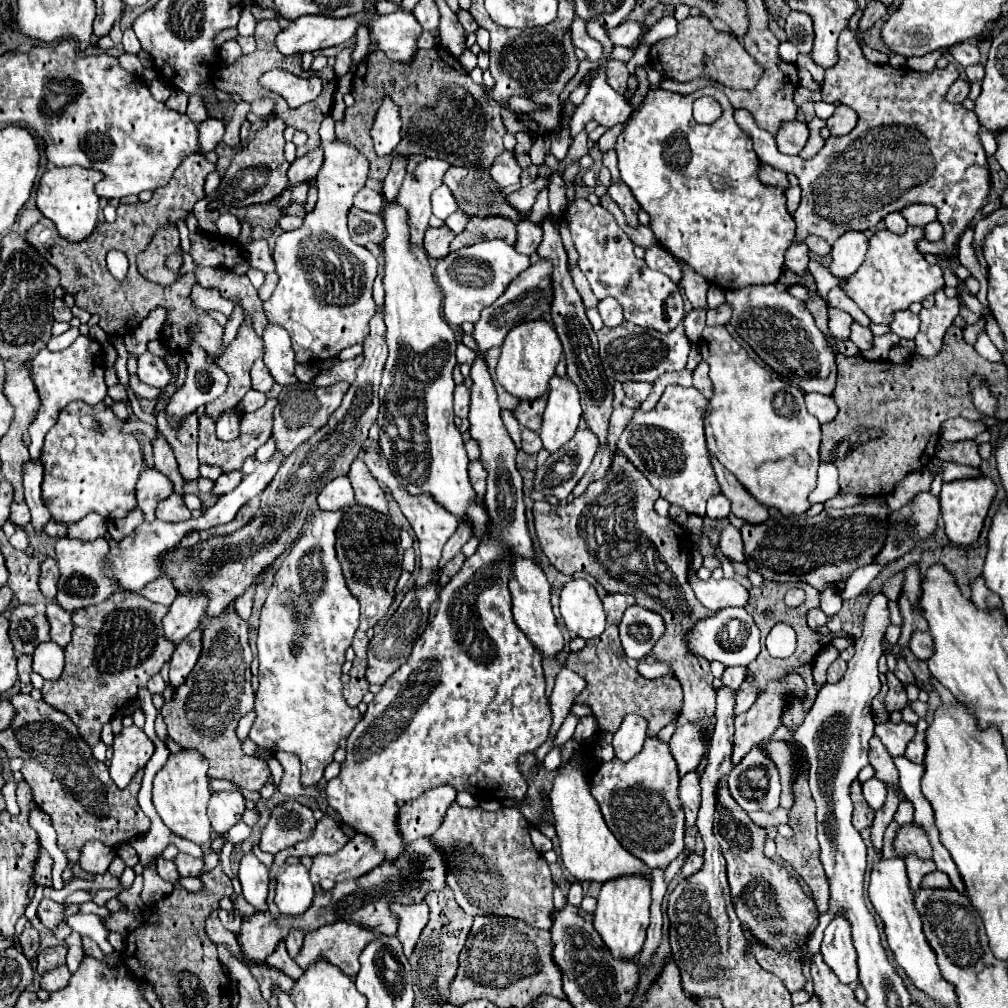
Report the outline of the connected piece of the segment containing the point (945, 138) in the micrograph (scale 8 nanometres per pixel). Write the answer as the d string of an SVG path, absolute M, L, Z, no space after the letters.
M848 28L840 34L838 40L840 60L836 68L826 70L826 80L821 84L822 100L828 103L844 102L846 106L858 112L858 126L846 136L830 136L824 148L812 160L800 160L794 156L786 156L778 152L774 136L756 126L754 116L744 110L734 110L734 118L738 126L752 138L754 150L764 164L772 168L788 168L786 172L794 172L800 180L802 188L802 202L794 212L796 222L796 242L804 242L806 236L816 234L826 242L834 242L840 238L842 232L848 230L868 230L876 226L886 214L894 210L902 210L908 204L932 204L938 208L938 220L942 222L944 238L940 242L918 242L918 250L923 254L932 253L938 256L952 256L954 244L958 236L968 228L972 216L986 204L986 196L990 190L990 172L986 162L986 152L978 140L980 124L974 112L968 112L962 104L952 104L946 100L948 88L958 80L960 72L954 64L932 72L916 72L908 66L892 68L872 64L864 58L862 46L856 40L854 32Z

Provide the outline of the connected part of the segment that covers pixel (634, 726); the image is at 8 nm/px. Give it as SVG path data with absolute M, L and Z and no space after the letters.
M628 714L614 734L612 748L618 760L628 762L632 756L636 756L646 740L646 720L636 714Z

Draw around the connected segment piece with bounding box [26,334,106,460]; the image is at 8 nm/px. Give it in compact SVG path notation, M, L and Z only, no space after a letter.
M78 336L74 340L74 344L70 344L66 350L60 352L50 352L48 348L40 350L40 354L34 356L34 360L28 360L26 366L32 368L30 376L36 384L36 392L40 396L40 408L36 418L32 420L32 424L28 426L28 434L30 434L30 456L40 460L40 452L44 446L44 436L46 432L56 424L56 416L60 414L60 410L74 402L74 400L82 400L86 404L98 404L106 398L106 384L104 384L104 352L102 346L92 340L90 336Z

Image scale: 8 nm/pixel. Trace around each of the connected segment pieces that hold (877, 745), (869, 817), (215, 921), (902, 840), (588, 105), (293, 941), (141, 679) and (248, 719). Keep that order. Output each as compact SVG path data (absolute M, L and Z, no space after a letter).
M872 736L870 740L870 764L876 770L876 778L882 780L884 784L892 784L892 786L900 786L900 778L898 778L898 770L892 762L892 756L888 754L886 746L880 742L878 736Z
M860 780L852 782L852 802L854 802L854 828L856 830L864 830L872 824L874 820L874 812L868 806L868 802L862 796L862 784Z
M212 912L212 914L208 916L208 920L206 920L206 934L208 934L208 938L212 938L216 944L220 944L220 942L226 944L226 946L232 950L232 954L240 958L238 940L236 940L236 936L234 936L230 930L224 928L224 924L222 924L220 918L218 918L218 912Z
M916 824L900 826L894 846L902 856L916 852L920 858L932 858L932 846L930 846L928 838L924 836L924 832L920 832L920 828L916 828Z
M598 72L584 102L578 106L574 116L570 117L570 139L574 139L592 120L604 126L616 126L622 124L632 112L634 108L624 100L624 96L616 94L614 88L606 82L606 74Z
M300 930L290 932L290 936L286 938L286 948L288 948L288 954L290 954L292 958L296 958L296 954L300 952L300 948L302 948L302 940L304 940L304 934L302 934Z
M116 592L104 604L96 604L92 608L80 608L74 612L74 632L70 644L64 648L66 666L58 680L46 680L42 688L42 698L60 708L60 712L68 714L74 724L78 724L84 740L94 746L100 742L100 730L112 716L122 710L126 704L138 698L138 692L146 688L146 682L160 672L160 668L172 658L176 644L164 636L162 618L166 612L144 612L144 598L136 592Z
M252 709L252 711L250 711L248 714L243 716L239 720L237 726L237 735L241 744L244 743L247 737L246 735L248 735L248 732L250 731L250 728L255 720L255 717L256 717L255 710Z

